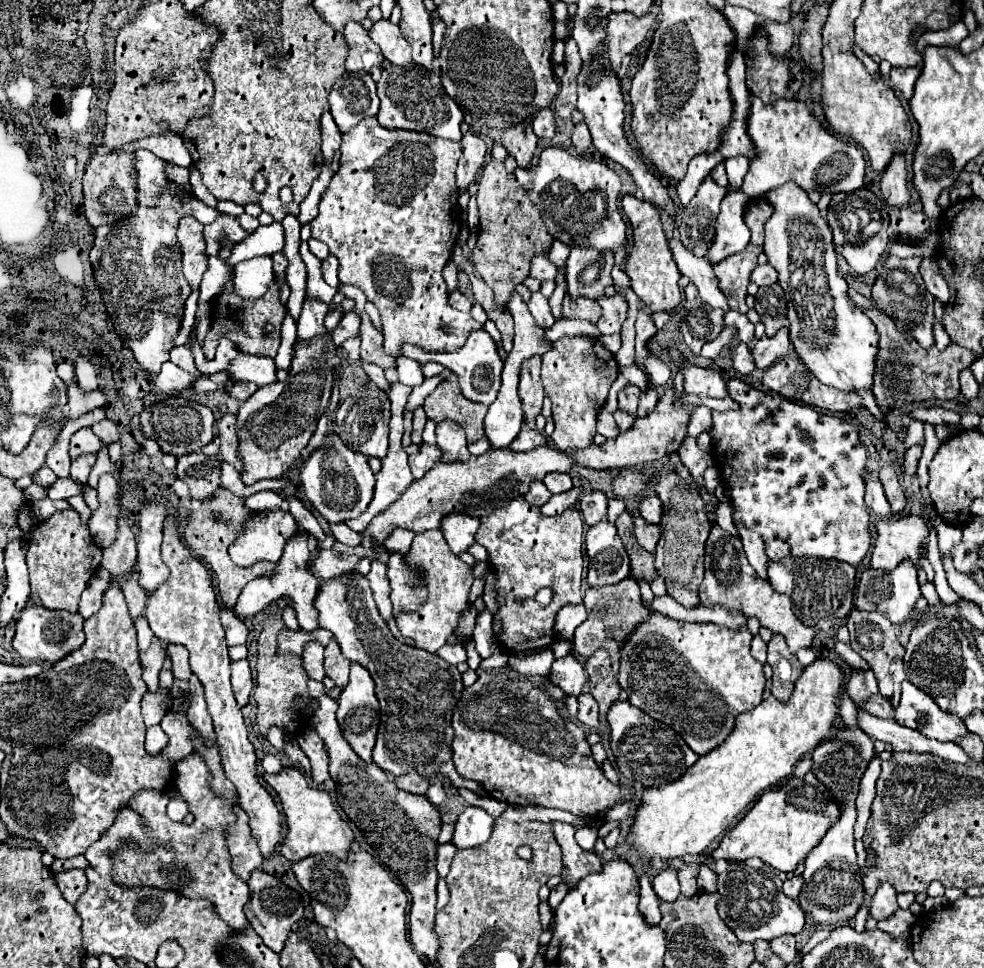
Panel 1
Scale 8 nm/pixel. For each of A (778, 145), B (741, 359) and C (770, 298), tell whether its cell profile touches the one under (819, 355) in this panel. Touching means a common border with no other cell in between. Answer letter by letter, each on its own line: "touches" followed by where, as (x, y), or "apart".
A: touches (787, 182)
B: apart
C: touches (786, 303)

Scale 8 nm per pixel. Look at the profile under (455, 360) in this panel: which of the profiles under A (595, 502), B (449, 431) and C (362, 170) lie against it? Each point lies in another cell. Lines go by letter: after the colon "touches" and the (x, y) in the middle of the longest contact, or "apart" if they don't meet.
A: apart
B: apart
C: touches (440, 351)

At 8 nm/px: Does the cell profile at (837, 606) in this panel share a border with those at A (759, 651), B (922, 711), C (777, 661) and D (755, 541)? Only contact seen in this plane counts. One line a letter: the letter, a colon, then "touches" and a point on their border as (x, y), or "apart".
A: apart
B: apart
C: apart
D: touches (767, 570)

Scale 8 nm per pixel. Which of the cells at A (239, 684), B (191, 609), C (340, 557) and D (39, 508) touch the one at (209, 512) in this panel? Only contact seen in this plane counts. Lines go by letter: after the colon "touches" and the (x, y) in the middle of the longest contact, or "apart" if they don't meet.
A: apart
B: touches (205, 564)
C: apart
D: apart

